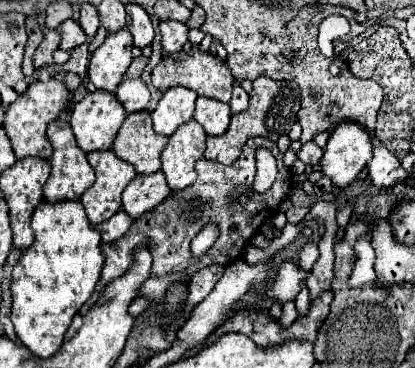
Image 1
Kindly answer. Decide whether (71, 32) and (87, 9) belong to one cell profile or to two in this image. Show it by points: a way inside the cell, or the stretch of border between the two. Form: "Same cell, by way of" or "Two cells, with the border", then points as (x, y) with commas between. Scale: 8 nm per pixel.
Two cells, with the border (78, 21), (78, 24), (80, 24), (82, 30), (84, 30), (84, 32), (88, 35), (88, 42)

